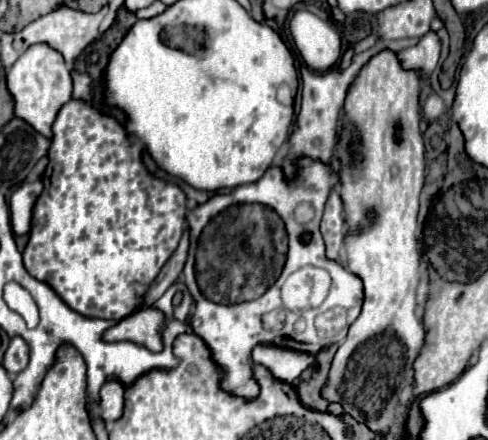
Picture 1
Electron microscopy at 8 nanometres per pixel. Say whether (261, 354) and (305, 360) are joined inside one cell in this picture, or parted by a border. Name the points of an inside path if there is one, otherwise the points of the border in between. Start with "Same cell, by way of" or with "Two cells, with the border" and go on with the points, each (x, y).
Same cell, by way of (283, 363)

